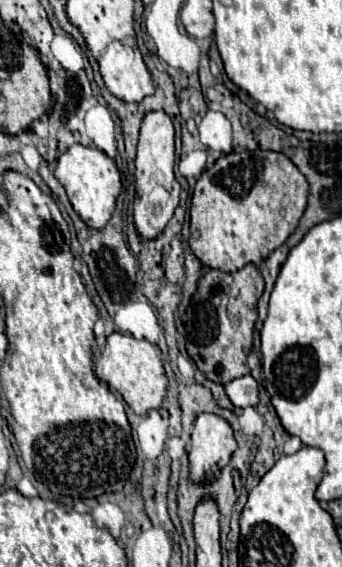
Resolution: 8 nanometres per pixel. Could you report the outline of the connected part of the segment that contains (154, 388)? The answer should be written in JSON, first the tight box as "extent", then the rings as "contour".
{"extent":[95,332,167,414],"contour":[[[113,332],[111,336],[107,336],[105,350],[95,366],[95,374],[109,388],[117,390],[135,414],[147,414],[151,410],[157,410],[167,394],[167,376],[157,346],[147,340],[137,340],[131,334]]]}

